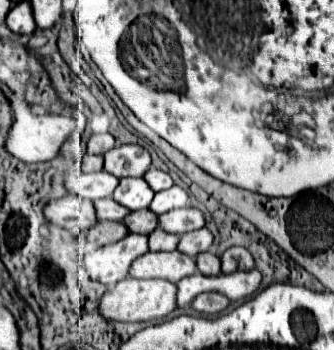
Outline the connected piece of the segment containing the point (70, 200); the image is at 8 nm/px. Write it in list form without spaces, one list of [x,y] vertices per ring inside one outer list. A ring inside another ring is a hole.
[[[63,196],[59,200],[49,202],[43,208],[43,216],[69,230],[69,232],[85,232],[93,222],[95,222],[95,212],[93,212],[93,202],[79,198],[79,196]]]

